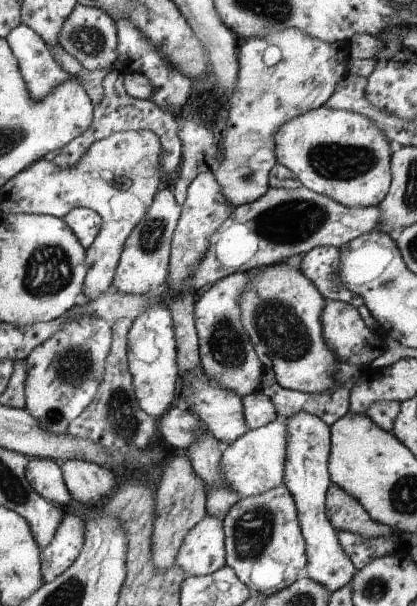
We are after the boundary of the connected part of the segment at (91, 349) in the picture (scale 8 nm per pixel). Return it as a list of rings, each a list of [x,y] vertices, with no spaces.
[[[85,315],[71,323],[67,323],[59,333],[55,333],[51,339],[47,339],[43,345],[36,347],[27,358],[27,409],[37,421],[41,423],[41,429],[49,431],[51,435],[65,435],[71,422],[79,417],[87,407],[95,401],[97,391],[104,379],[107,359],[113,345],[112,324],[97,315]]]

